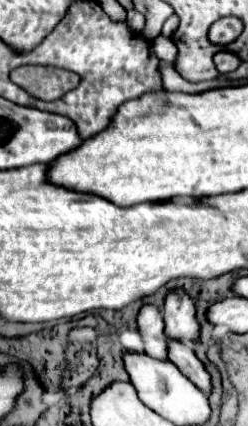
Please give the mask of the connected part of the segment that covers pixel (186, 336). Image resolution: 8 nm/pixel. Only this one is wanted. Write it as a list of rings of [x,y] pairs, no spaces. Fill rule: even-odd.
[[[185,291],[167,295],[165,307],[165,335],[181,343],[195,343],[201,337],[201,323],[197,321],[197,307]]]

